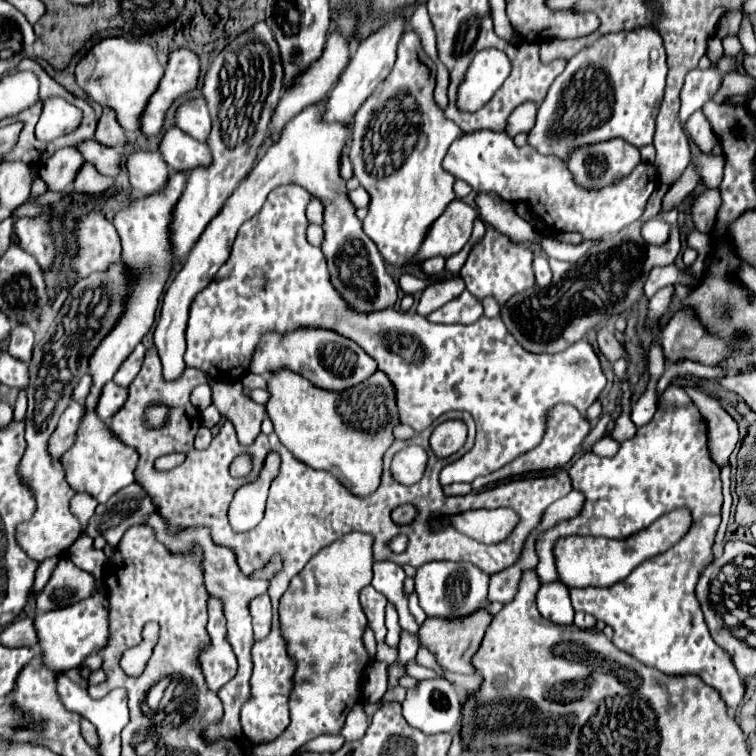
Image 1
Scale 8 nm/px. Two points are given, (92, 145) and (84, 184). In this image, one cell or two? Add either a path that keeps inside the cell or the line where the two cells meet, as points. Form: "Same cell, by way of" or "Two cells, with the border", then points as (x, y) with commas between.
Two cells, with the border (86, 161), (93, 164), (93, 166), (95, 166), (95, 168), (97, 168), (97, 170), (101, 174), (104, 174), (105, 176), (110, 176), (114, 179)

